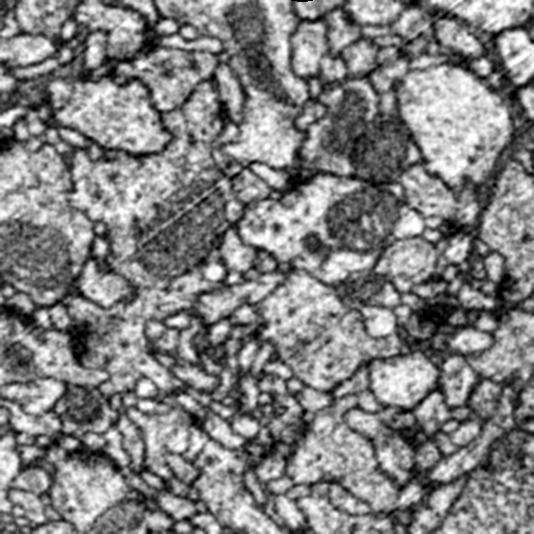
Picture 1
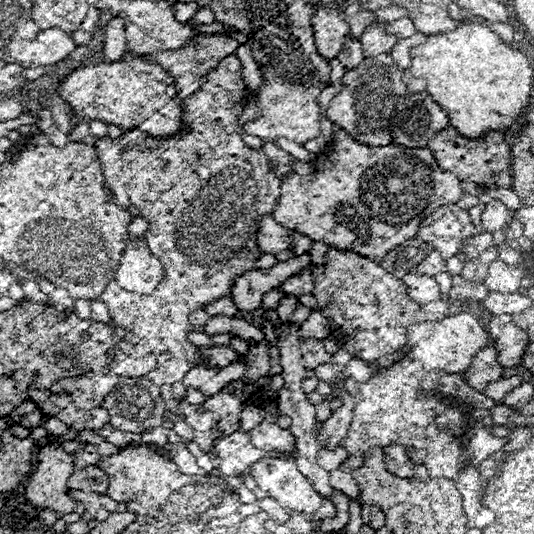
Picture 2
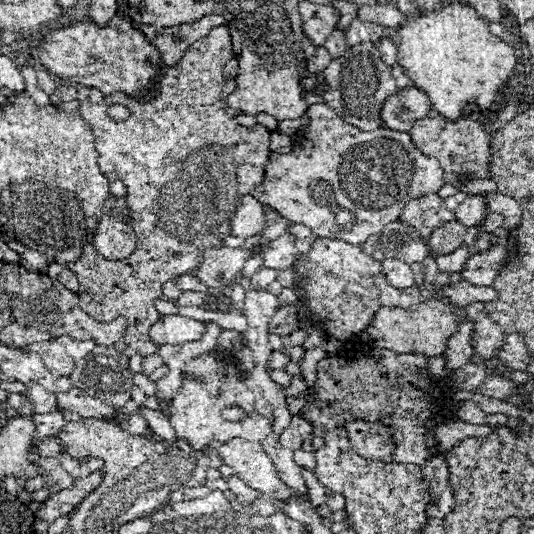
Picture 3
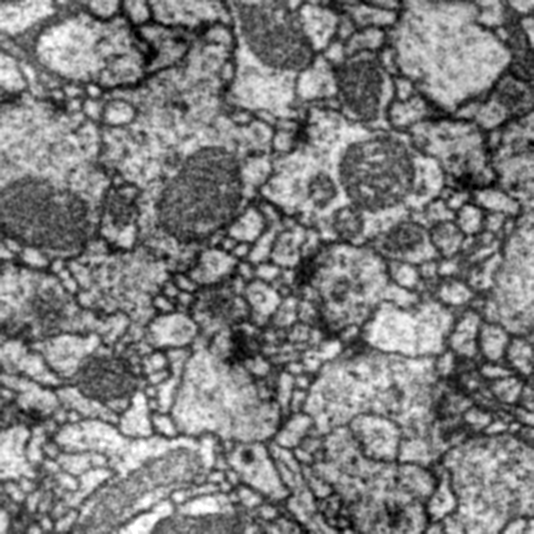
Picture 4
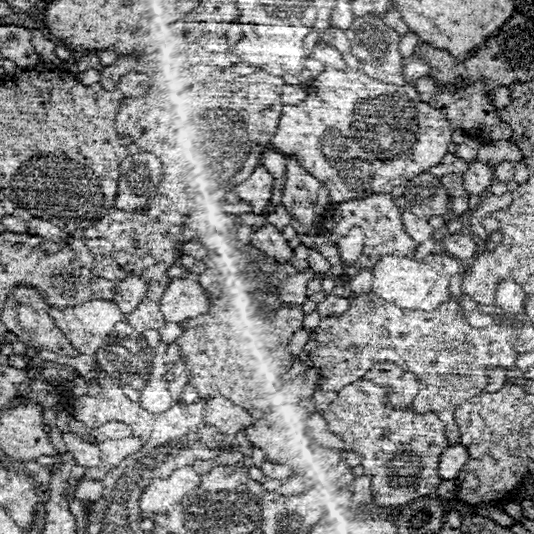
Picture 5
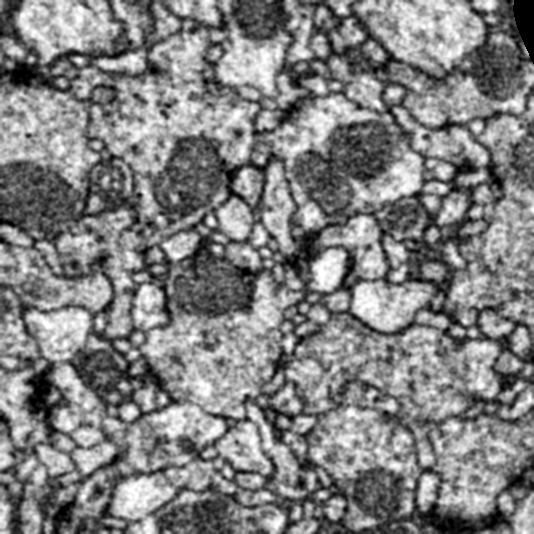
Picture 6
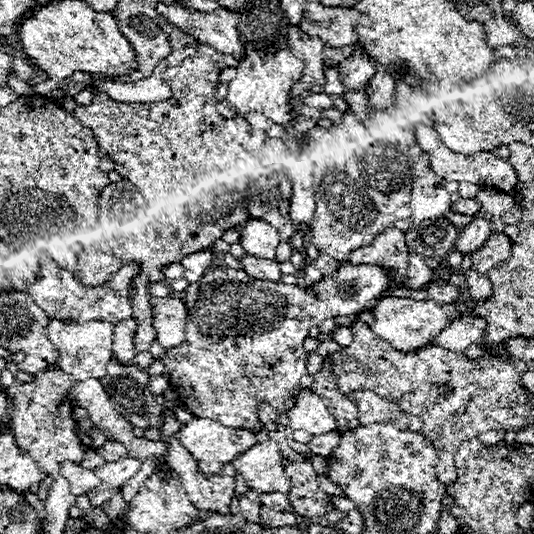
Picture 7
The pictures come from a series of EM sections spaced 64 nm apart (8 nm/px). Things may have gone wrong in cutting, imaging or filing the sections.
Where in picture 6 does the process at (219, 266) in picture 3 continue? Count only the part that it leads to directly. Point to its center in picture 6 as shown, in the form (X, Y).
(187, 243)

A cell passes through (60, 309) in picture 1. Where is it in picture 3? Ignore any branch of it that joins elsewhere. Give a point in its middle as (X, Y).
(68, 278)

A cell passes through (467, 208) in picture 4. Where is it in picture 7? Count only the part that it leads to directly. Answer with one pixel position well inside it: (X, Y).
(473, 238)

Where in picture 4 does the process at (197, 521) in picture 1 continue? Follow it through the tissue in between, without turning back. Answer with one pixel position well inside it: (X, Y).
(248, 498)

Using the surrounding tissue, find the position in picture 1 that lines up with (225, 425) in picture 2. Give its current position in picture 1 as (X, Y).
(173, 441)

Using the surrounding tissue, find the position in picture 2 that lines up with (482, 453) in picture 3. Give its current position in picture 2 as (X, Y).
(519, 462)

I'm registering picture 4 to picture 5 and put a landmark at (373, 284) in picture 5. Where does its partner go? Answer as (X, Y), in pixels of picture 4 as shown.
(363, 331)

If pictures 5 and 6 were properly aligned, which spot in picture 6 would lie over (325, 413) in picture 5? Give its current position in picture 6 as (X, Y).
(301, 437)

